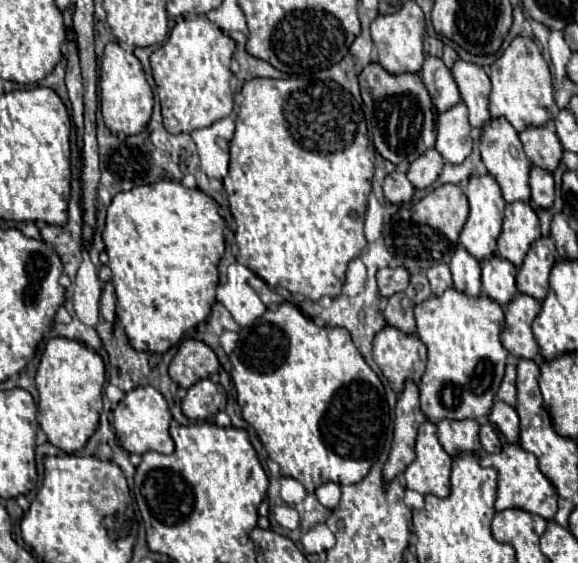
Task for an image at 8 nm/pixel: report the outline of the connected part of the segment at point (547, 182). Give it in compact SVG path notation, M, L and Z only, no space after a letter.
M532 167L530 189L532 189L532 203L536 203L536 207L550 209L554 205L554 179L548 171Z

